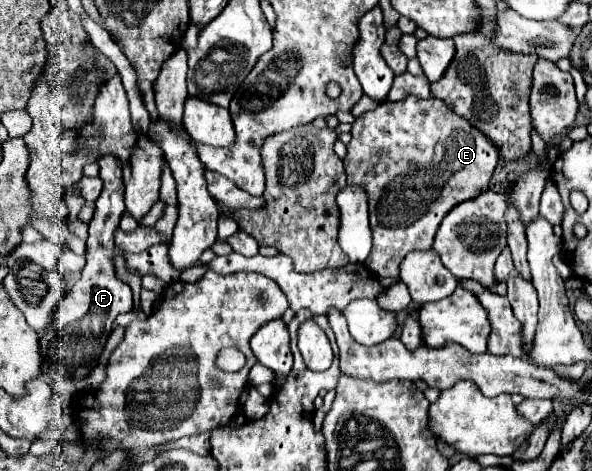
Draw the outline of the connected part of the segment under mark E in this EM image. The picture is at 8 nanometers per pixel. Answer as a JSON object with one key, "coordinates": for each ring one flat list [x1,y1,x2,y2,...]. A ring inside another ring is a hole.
{"coordinates":[[408,95,402,101,382,101,376,109,360,115,352,125,352,141,348,143,344,169,348,183,364,183,364,189,368,191,372,229,372,251,366,259,368,269,384,277,398,275,398,267,406,253,430,249,442,219,452,207,488,191,498,159,500,153,496,145,436,97,420,99]]}

